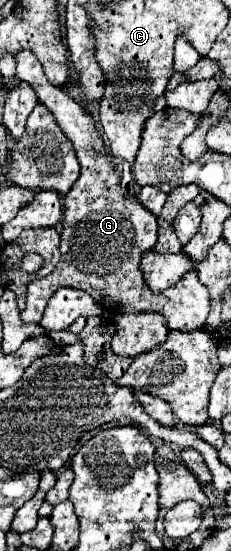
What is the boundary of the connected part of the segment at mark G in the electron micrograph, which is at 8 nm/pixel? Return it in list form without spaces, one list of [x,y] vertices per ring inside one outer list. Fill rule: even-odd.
[[[20,50],[16,54],[18,72],[16,78],[28,82],[36,88],[38,100],[46,104],[46,108],[54,114],[56,122],[62,126],[66,136],[72,140],[76,156],[80,160],[80,178],[72,186],[72,190],[64,196],[64,218],[62,218],[62,242],[60,252],[62,258],[56,268],[38,280],[28,284],[26,308],[20,312],[24,322],[40,322],[42,312],[48,304],[48,298],[62,286],[80,288],[88,292],[102,308],[112,308],[118,312],[160,312],[170,330],[190,332],[204,326],[206,316],[210,312],[208,290],[198,282],[194,270],[186,272],[170,290],[164,294],[154,294],[146,282],[142,280],[140,260],[142,254],[154,248],[158,226],[156,216],[144,210],[136,198],[136,194],[126,200],[122,196],[120,177],[116,166],[108,158],[104,144],[96,132],[94,120],[82,110],[78,102],[74,102],[64,86],[54,86],[44,76],[42,64],[28,50]]]

